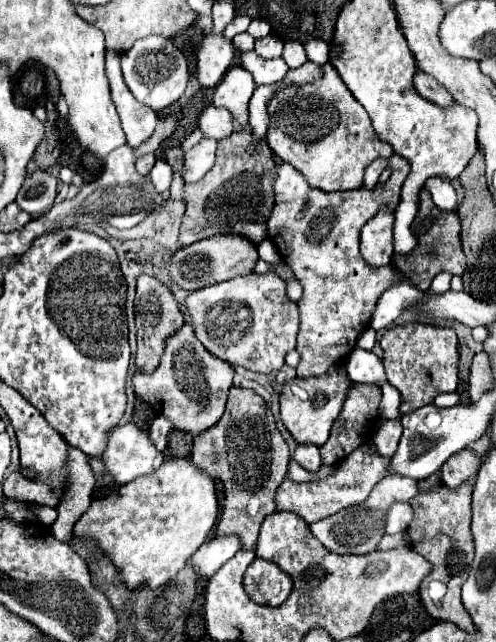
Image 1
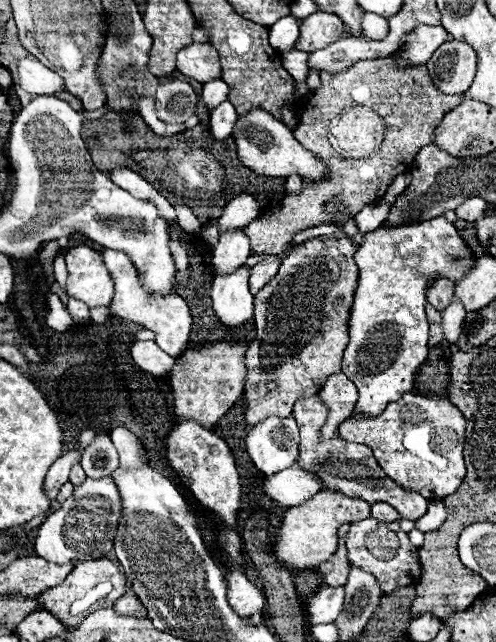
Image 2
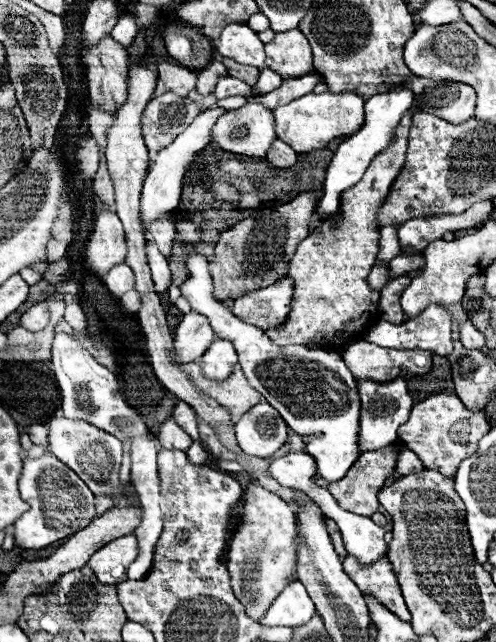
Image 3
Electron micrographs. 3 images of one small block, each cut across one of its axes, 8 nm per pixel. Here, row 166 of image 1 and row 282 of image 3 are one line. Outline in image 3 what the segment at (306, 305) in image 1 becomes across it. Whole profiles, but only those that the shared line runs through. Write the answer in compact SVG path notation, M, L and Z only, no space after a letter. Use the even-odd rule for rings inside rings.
M398 276L381 290L379 311L382 320L390 324L404 324L404 320L408 320L404 310L400 308L400 294L408 284L410 284L410 276ZM282 278L268 288L254 290L236 300L232 312L246 324L262 326L262 330L280 328L290 314L292 304L292 280Z

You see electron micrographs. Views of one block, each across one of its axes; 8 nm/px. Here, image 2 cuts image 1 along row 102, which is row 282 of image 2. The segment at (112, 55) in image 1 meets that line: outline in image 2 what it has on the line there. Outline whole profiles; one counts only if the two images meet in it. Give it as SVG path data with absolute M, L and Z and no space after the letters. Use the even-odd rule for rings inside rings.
M104 250L102 256L104 256L104 262L106 262L106 266L108 266L110 274L112 274L114 286L116 286L116 294L114 294L112 304L110 304L110 314L118 316L118 318L126 318L126 320L130 320L134 324L140 324L146 330L152 330L156 334L154 342L166 354L178 358L188 348L188 336L190 336L190 330L192 330L192 314L186 308L184 298L178 296L178 294L160 296L160 294L146 292L144 286L140 284L136 266L132 264L132 260L124 252Z

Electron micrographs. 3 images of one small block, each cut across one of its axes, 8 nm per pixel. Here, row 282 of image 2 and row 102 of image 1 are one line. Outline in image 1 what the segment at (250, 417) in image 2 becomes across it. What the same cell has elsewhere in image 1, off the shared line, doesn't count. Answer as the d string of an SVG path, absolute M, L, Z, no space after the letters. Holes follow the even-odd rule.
M330 62L322 66L322 76L316 82L302 84L302 86L292 84L276 90L276 94L268 102L268 116L270 116L270 124L268 124L266 140L274 156L278 156L282 162L292 164L308 180L312 188L324 192L362 188L366 166L372 164L376 158L388 160L394 154L392 146L388 146L384 140L380 140L374 134L372 124L368 122L368 114L364 114L364 108L356 102L356 98L352 98L352 94L348 94L348 88L344 86L344 82L340 82L340 76L336 74Z

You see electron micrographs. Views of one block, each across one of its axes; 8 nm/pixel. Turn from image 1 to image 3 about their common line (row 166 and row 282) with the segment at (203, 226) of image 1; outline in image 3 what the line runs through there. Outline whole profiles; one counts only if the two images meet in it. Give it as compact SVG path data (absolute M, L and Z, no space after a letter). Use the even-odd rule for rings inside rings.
M304 192L288 204L278 208L266 208L258 212L258 216L246 218L232 226L230 230L222 232L214 258L210 262L210 276L214 284L214 298L216 300L236 300L252 290L266 288L274 284L282 276L274 276L274 266L290 264L298 244L308 236L308 220L316 210L318 196L312 192Z

